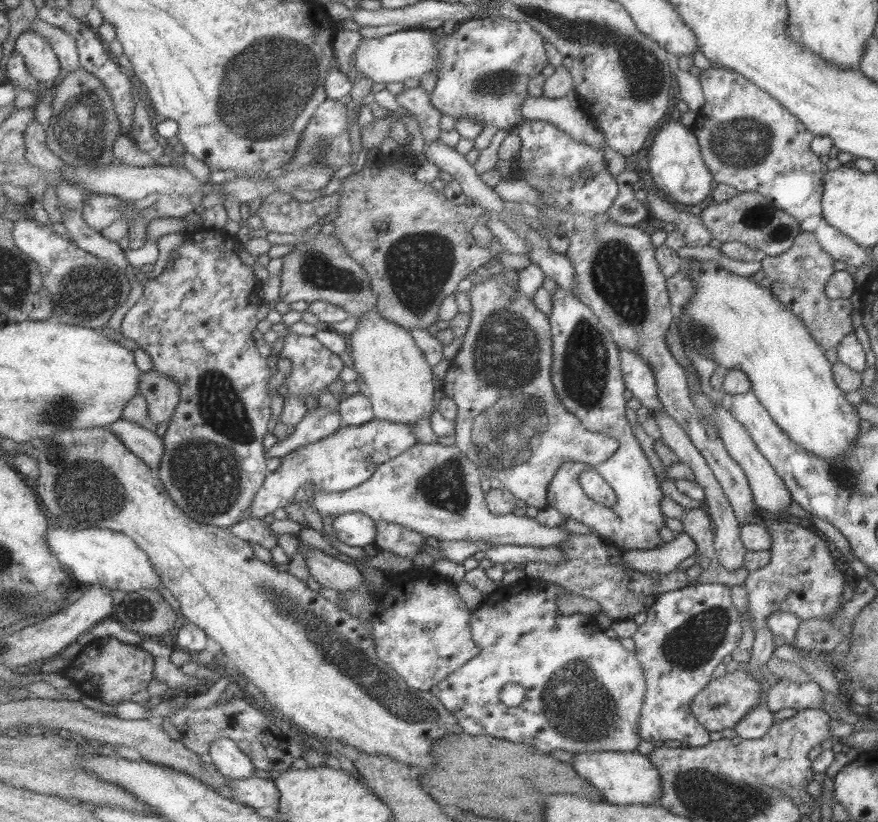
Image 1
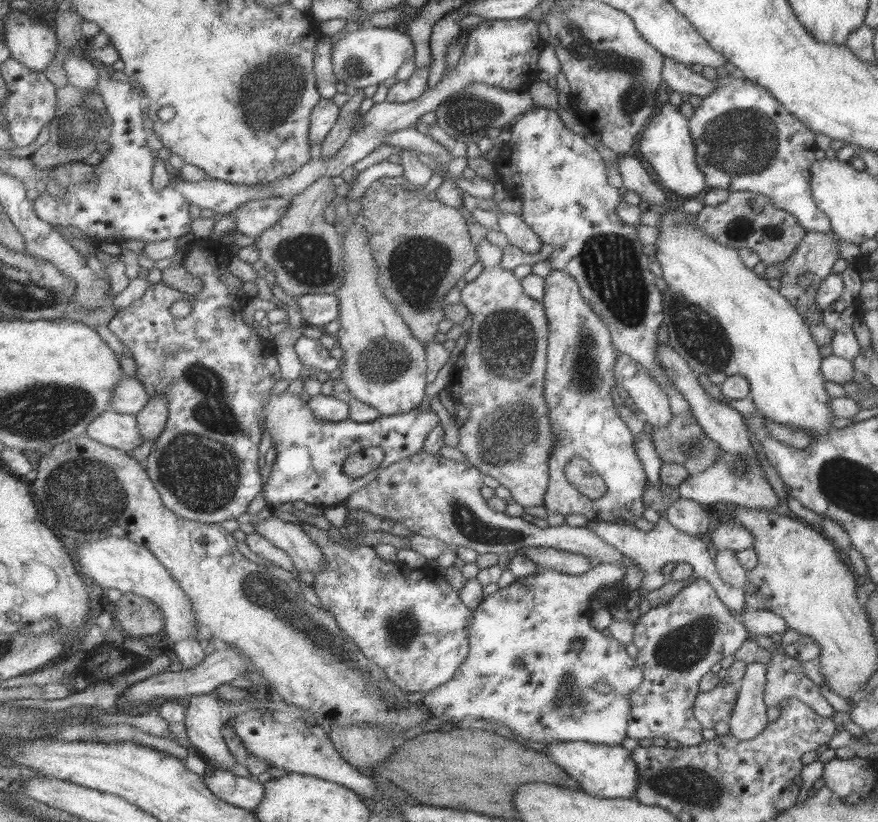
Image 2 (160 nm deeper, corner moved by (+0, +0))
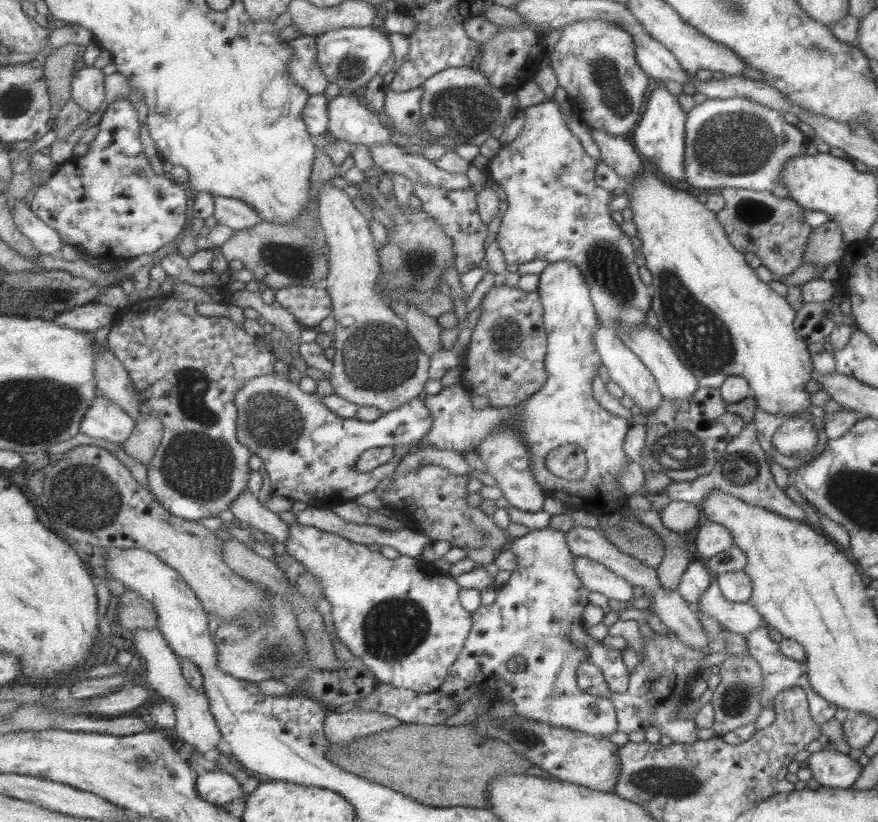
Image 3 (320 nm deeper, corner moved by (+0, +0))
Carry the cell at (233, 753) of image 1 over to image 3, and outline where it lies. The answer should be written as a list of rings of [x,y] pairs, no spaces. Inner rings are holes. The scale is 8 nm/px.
[[[135,629],[131,631],[134,638],[136,654],[145,661],[144,671],[148,685],[157,690],[157,694],[175,706],[178,721],[173,732],[180,742],[188,743],[204,756],[214,756],[217,744],[221,742],[223,734],[216,718],[212,715],[211,701],[205,690],[197,690],[189,683],[183,674],[181,657],[171,648],[167,637],[158,629]]]

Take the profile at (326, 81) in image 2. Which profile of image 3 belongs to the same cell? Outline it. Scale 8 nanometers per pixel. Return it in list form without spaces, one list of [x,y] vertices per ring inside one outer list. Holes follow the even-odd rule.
[[[301,36],[290,41],[294,55],[288,64],[291,78],[311,95],[320,95],[329,86],[330,79],[324,76],[317,60],[315,36]]]

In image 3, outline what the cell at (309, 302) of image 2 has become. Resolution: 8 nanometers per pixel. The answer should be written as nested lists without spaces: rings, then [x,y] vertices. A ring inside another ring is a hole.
[[[297,285],[274,292],[276,304],[291,311],[303,326],[318,330],[320,322],[333,314],[334,304],[325,287]]]

